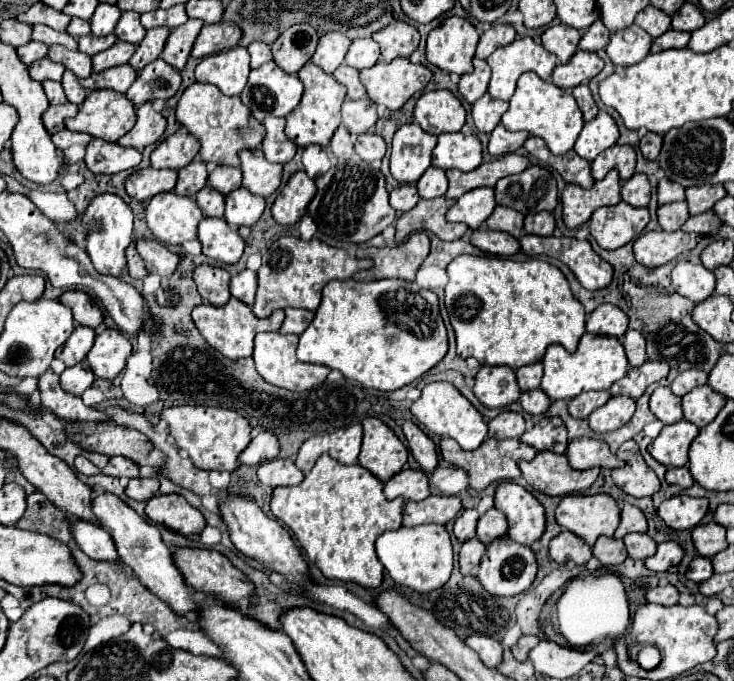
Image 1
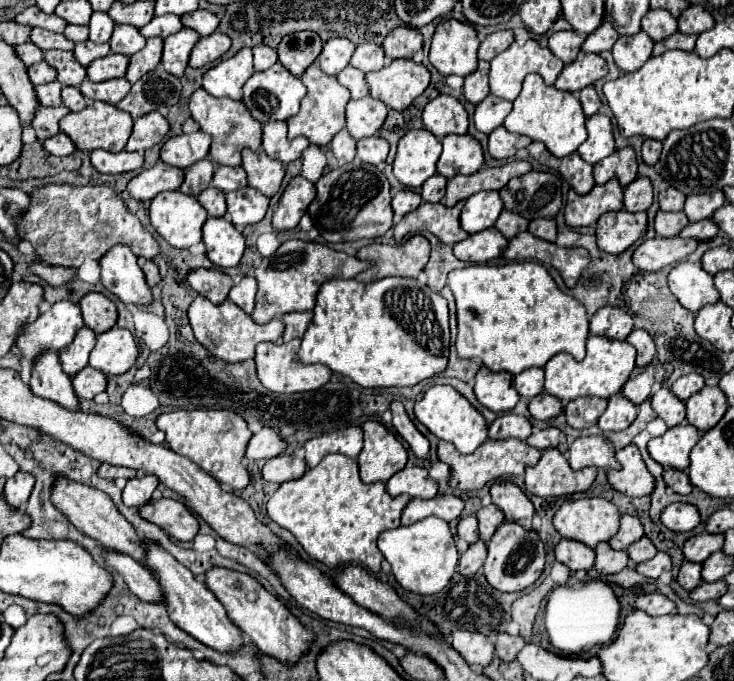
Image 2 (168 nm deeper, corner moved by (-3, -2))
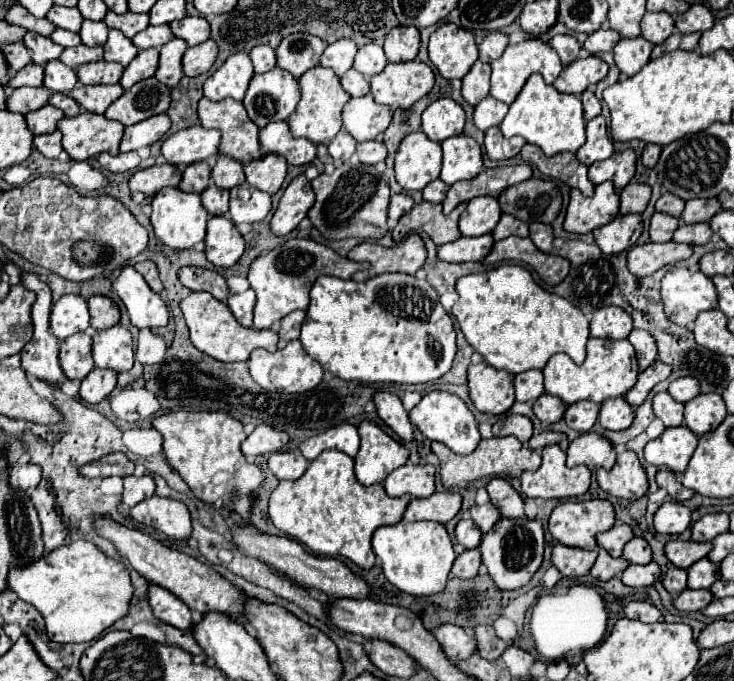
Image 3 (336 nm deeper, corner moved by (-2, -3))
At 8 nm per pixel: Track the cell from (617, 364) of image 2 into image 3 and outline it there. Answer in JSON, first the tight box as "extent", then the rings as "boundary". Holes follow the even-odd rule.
{"extent":[545,339,637,405],"boundary":[[[589,339],[587,341],[587,359],[583,365],[575,365],[569,355],[553,355],[545,369],[545,393],[559,397],[563,403],[571,405],[581,399],[591,399],[595,403],[603,403],[605,399],[625,395],[637,381],[637,359],[633,345],[627,339]]]}

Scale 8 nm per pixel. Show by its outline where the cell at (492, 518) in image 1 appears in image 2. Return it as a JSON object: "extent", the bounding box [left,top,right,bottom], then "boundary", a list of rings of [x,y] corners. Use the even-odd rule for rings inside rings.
{"extent":[476,504,504,540],"boundary":[[[494,504],[486,506],[486,508],[480,508],[476,512],[476,518],[478,518],[478,524],[480,524],[480,538],[482,540],[490,540],[490,536],[496,532],[496,528],[504,522],[504,514],[500,508],[496,508]]]}

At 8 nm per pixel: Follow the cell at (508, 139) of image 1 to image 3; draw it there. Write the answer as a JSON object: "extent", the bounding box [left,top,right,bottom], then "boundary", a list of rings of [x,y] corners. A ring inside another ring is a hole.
{"extent":[485,127,525,161],"boundary":[[[491,127],[485,131],[485,151],[491,161],[503,161],[503,159],[515,157],[523,145],[525,145],[523,137],[505,139],[499,127]]]}

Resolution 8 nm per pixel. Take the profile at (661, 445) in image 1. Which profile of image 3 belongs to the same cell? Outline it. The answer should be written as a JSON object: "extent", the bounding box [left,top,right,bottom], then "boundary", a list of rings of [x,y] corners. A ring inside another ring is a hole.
{"extent":[645,427,697,473],"boundary":[[[685,427],[665,429],[665,433],[645,445],[645,459],[655,467],[667,467],[675,473],[683,473],[697,447],[697,435]]]}

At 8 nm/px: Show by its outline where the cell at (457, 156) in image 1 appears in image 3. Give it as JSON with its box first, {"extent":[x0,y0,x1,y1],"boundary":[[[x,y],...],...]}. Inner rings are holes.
{"extent":[441,135,483,185],"boundary":[[[457,135],[449,137],[441,143],[443,147],[443,167],[441,179],[447,185],[453,185],[463,179],[473,179],[483,169],[483,155],[481,147],[473,137]]]}

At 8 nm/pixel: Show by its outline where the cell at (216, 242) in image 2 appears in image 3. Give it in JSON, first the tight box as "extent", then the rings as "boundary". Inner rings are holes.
{"extent":[205,217,245,267],"boundary":[[[211,217],[207,221],[205,255],[215,267],[231,267],[245,251],[245,241],[233,221],[227,217]]]}

